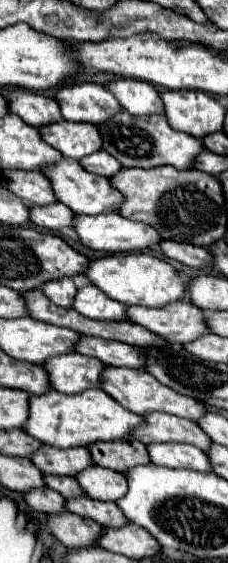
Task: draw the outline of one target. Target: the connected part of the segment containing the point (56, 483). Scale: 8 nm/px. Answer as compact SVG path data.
M45 475L47 479L47 487L55 489L57 493L61 493L65 499L73 499L73 497L83 497L83 489L77 483L77 479L71 477L57 477L57 475Z

